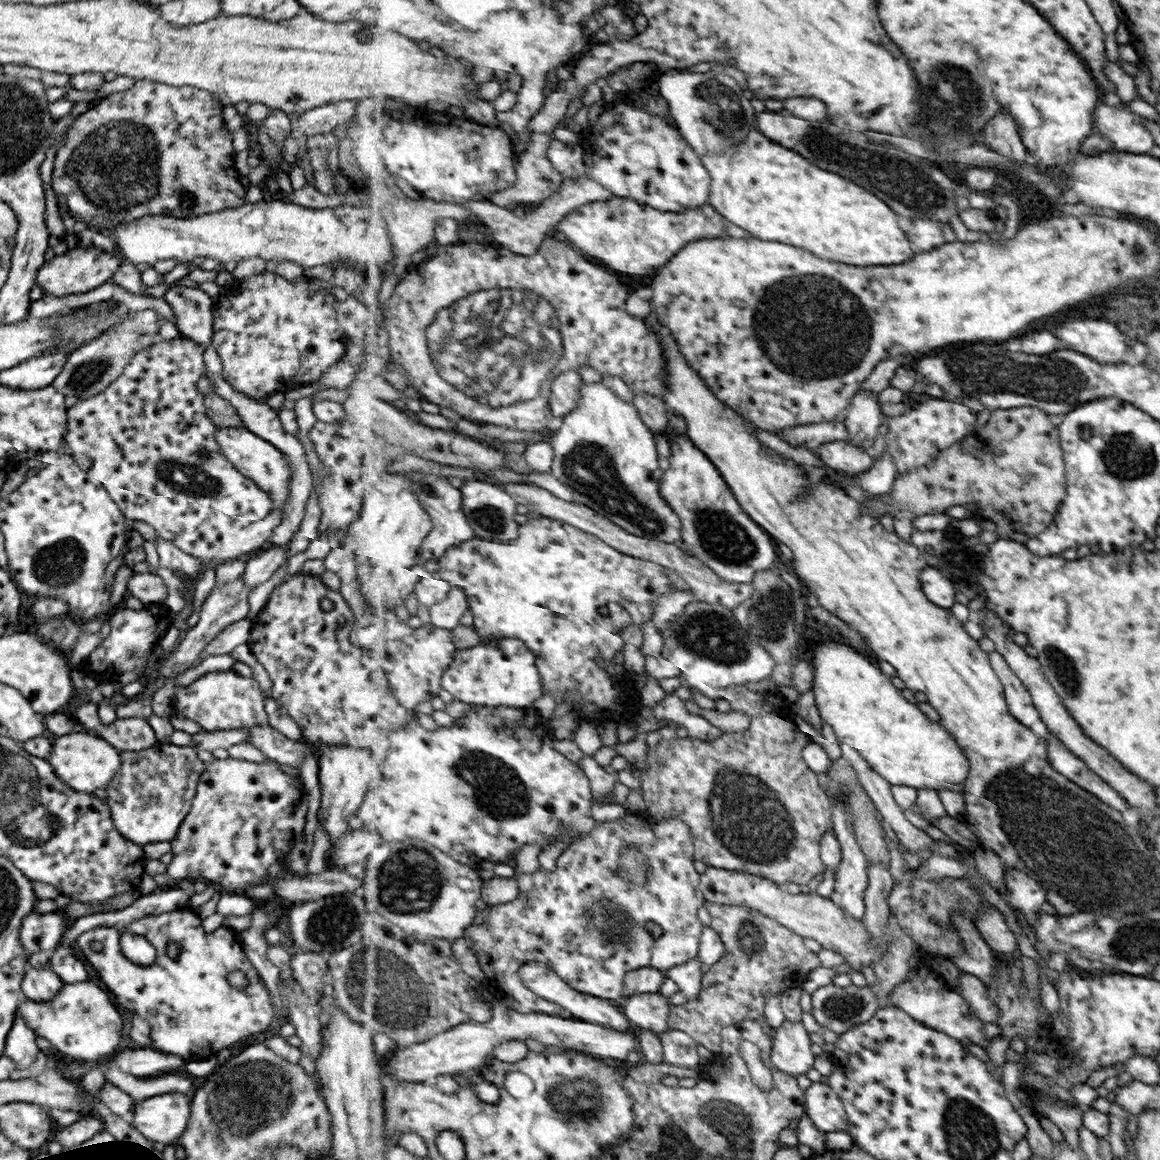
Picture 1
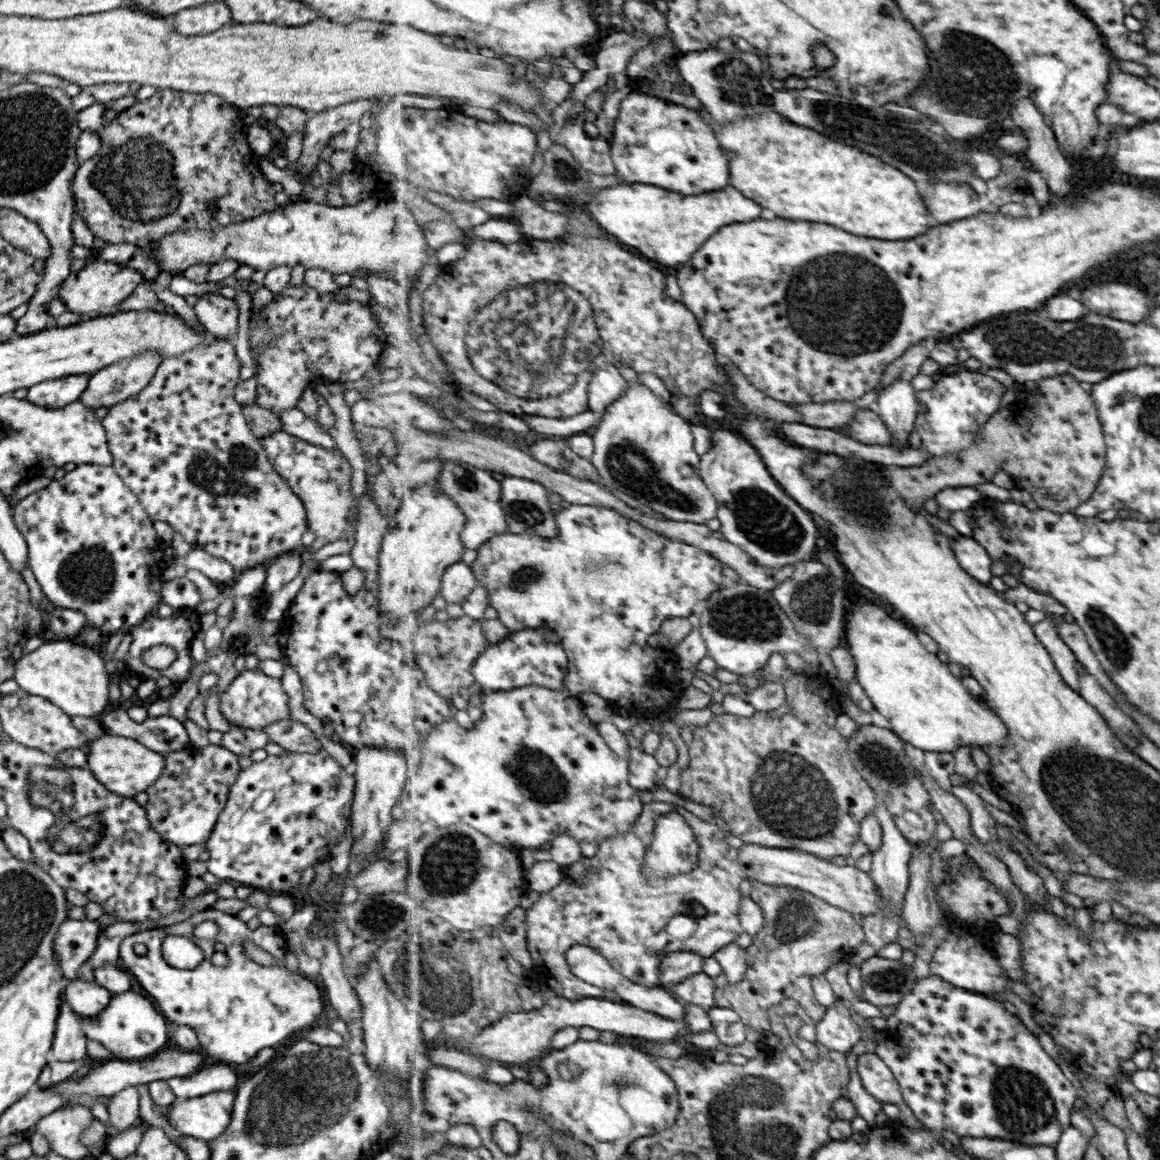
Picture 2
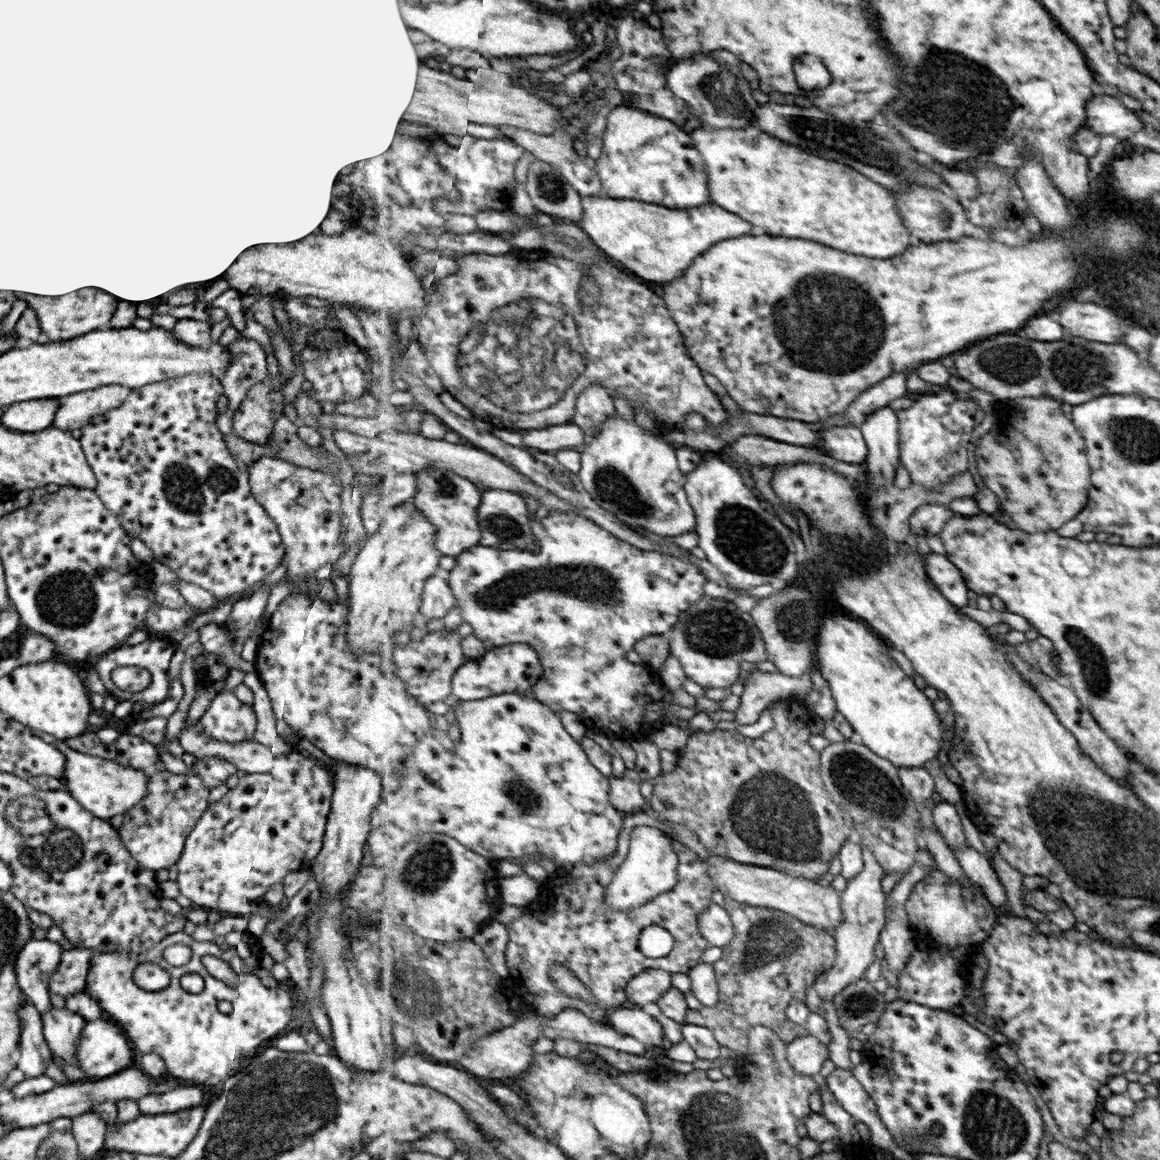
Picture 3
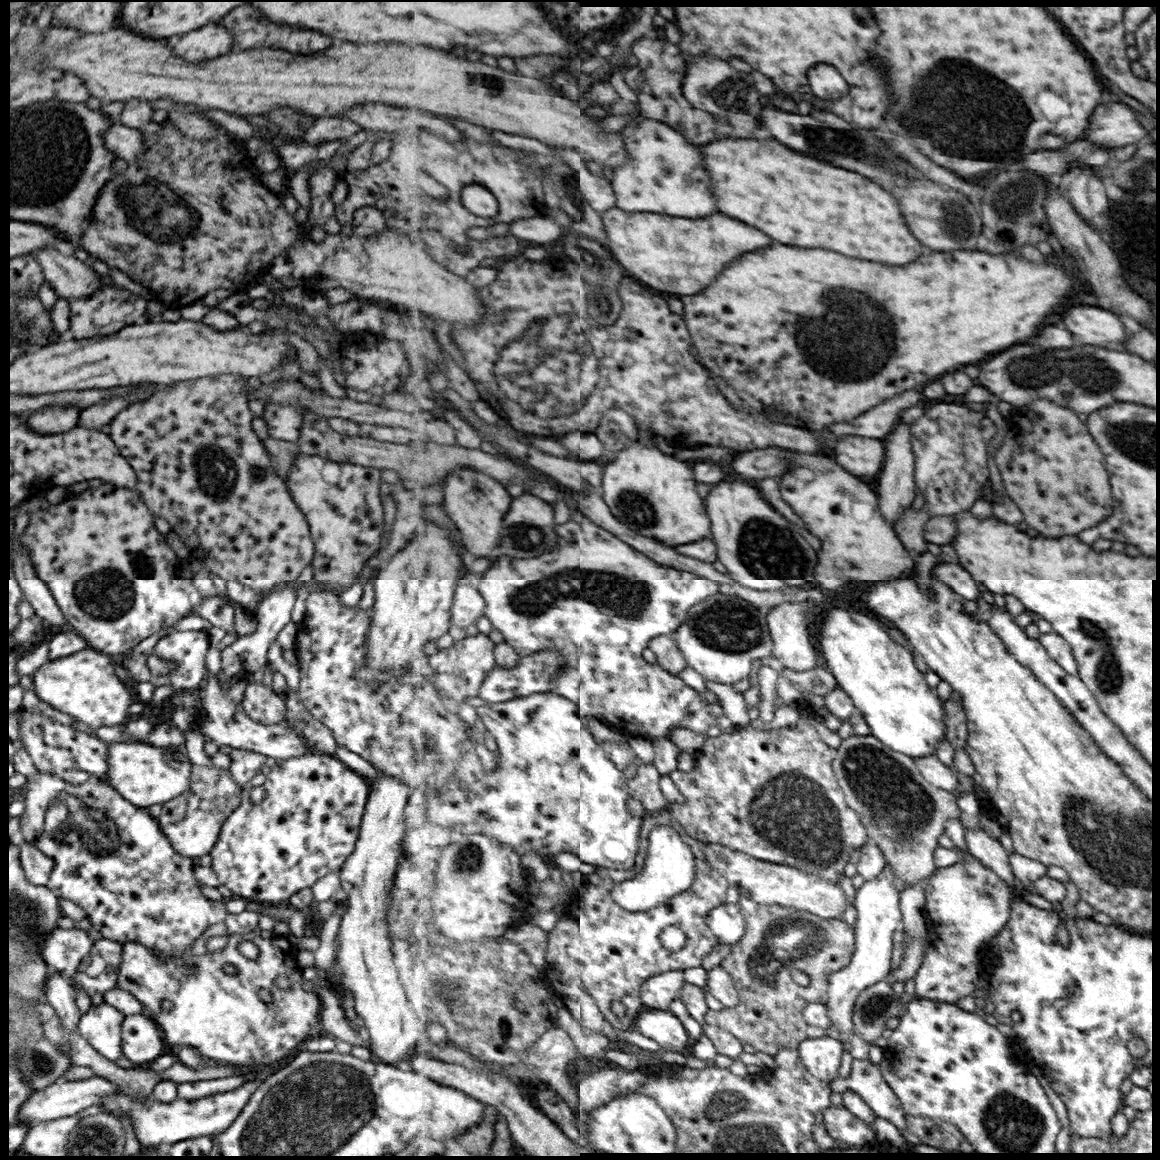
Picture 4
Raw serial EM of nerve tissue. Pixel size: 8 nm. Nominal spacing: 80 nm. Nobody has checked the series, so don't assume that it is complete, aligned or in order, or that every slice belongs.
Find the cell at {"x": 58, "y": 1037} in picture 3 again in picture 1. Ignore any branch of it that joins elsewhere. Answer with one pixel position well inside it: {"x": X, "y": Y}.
{"x": 43, "y": 985}

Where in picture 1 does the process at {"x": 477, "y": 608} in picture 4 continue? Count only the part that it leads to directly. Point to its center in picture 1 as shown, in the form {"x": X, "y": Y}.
{"x": 433, "y": 589}

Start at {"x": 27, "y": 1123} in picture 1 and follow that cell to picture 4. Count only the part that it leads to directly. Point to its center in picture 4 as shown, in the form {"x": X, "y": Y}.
{"x": 47, "y": 1140}

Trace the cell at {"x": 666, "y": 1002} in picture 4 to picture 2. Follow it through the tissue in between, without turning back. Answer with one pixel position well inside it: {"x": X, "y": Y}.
{"x": 678, "y": 968}

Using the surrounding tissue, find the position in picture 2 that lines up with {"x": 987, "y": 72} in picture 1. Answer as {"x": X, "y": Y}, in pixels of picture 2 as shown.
{"x": 1006, "y": 42}

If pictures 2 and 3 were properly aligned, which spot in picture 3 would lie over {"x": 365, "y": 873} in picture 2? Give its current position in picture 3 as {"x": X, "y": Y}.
{"x": 340, "y": 882}

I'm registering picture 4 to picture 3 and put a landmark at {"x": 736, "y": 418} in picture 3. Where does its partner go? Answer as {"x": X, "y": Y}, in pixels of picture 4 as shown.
{"x": 753, "y": 429}

